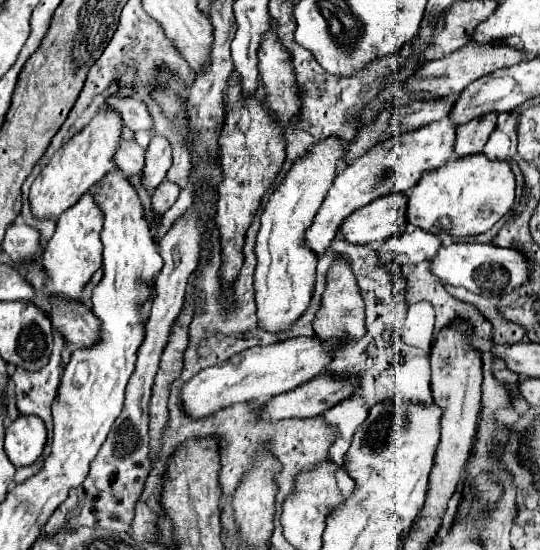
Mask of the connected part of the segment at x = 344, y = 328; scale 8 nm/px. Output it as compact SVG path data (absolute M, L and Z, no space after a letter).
M336 260L328 274L326 292L322 296L322 308L318 310L318 316L314 318L314 330L318 338L334 338L336 342L354 342L360 340L366 334L364 326L364 300L360 296L360 290L356 286L354 274L346 260Z

